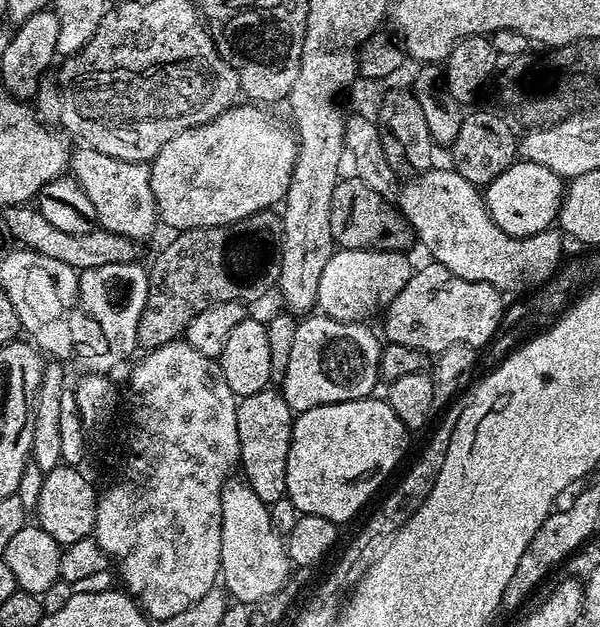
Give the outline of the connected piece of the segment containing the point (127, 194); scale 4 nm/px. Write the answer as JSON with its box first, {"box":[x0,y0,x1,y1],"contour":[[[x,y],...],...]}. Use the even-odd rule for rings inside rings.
{"box":[69,144,157,240],"contour":[[[79,144],[79,147],[72,149],[69,154],[69,170],[80,188],[89,196],[93,203],[97,222],[102,229],[111,230],[114,234],[125,234],[136,240],[147,238],[157,226],[157,211],[155,208],[155,197],[149,185],[149,174],[138,162],[126,162],[113,156],[107,156],[105,152],[99,152],[97,148],[86,144]]]}

